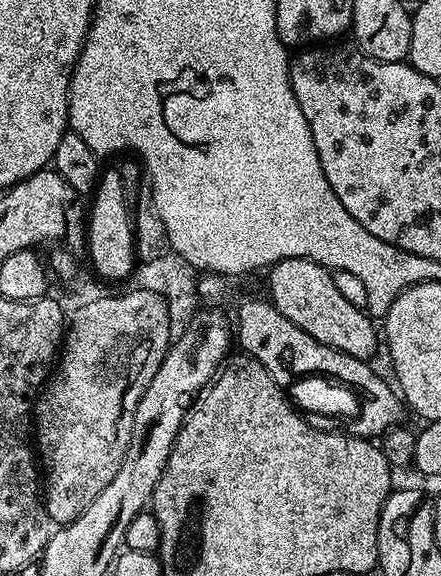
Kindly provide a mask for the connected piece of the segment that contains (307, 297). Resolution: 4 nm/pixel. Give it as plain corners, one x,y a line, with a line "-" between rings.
287,258
272,265
267,275
268,299
277,307
279,314
283,314
283,318
291,318
291,322
295,322
299,330
307,330
311,338
319,338
319,342
335,346
335,350
343,350
343,354
351,354
360,360
369,360
377,344
379,348
379,332
373,329
374,321
341,293
330,269
307,258

